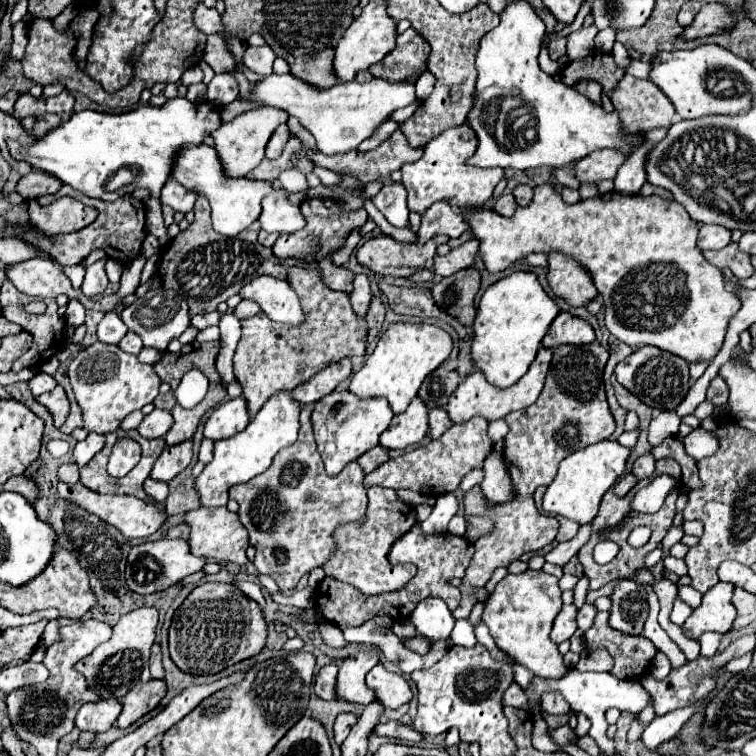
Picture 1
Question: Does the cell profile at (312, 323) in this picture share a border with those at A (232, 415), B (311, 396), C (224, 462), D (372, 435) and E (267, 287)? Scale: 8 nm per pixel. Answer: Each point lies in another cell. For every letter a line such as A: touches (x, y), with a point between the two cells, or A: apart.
A: touches (246, 406)
B: touches (318, 372)
C: touches (267, 400)
D: apart
E: touches (301, 307)

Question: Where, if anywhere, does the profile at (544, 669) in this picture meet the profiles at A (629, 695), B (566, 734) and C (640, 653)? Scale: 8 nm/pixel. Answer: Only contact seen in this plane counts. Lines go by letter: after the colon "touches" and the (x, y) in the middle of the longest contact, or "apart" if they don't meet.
A: touches (551, 679)
B: apart
C: apart

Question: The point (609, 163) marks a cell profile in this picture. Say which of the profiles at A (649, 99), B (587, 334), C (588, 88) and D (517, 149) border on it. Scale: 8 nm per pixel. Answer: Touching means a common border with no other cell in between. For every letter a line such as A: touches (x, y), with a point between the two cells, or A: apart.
A: apart
B: apart
C: apart
D: touches (599, 150)

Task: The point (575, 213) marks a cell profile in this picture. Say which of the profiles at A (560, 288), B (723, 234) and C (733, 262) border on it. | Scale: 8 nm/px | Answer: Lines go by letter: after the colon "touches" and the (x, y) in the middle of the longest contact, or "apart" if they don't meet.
A: touches (580, 266)
B: touches (697, 240)
C: touches (710, 262)

